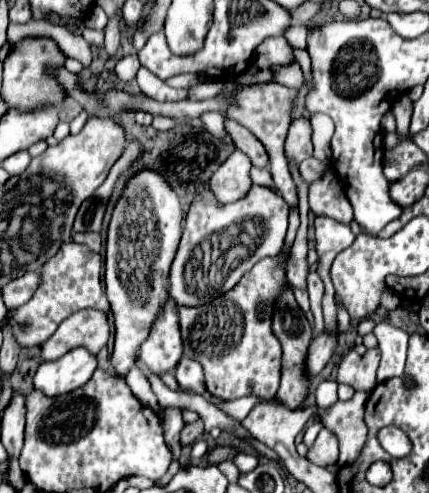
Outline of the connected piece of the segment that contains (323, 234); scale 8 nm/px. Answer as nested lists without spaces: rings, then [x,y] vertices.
[[[316,217],[316,253],[320,259],[318,275],[324,281],[324,299],[334,301],[334,287],[330,285],[330,261],[354,243],[356,235],[350,231],[350,225],[338,223],[330,217]]]

